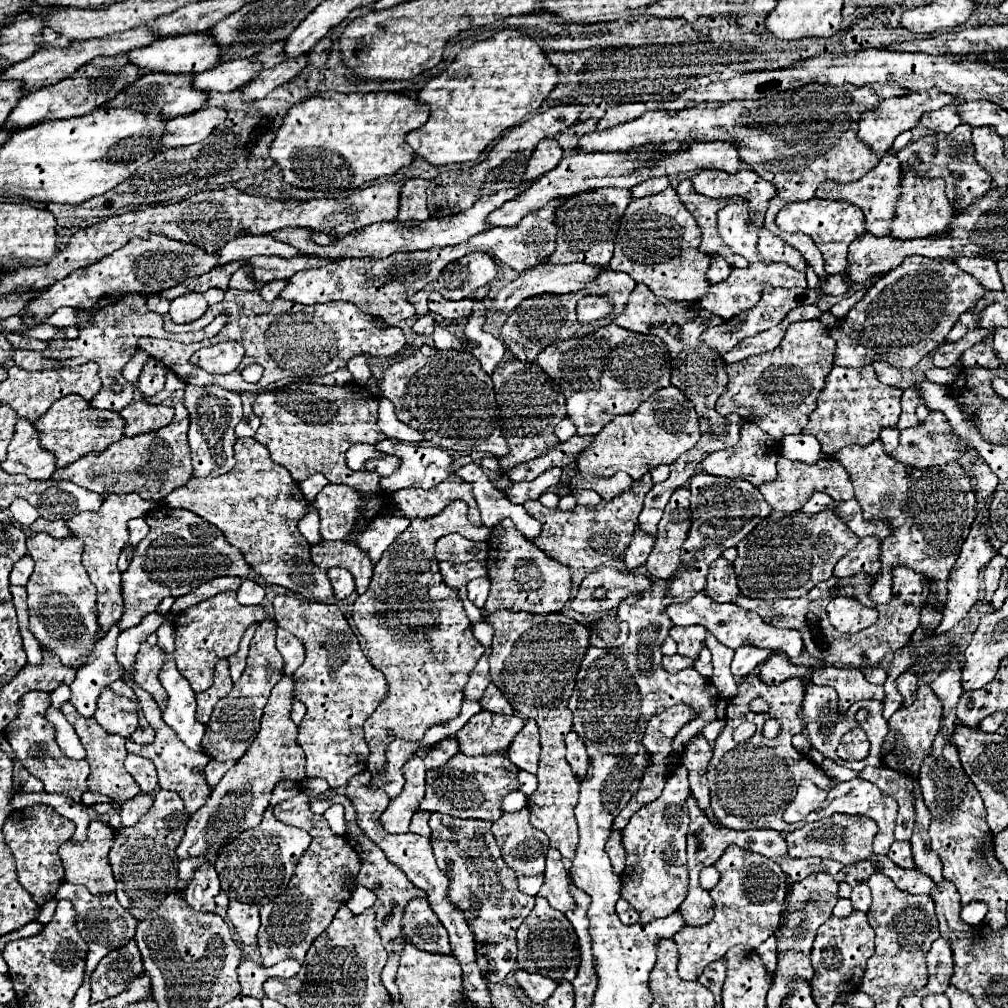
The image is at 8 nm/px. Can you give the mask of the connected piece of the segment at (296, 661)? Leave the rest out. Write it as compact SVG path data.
M285 629L276 630L275 645L277 651L283 655L283 661L285 661L285 675L293 675L295 669L303 663L305 659L305 649L303 649L303 643L291 635L289 631Z

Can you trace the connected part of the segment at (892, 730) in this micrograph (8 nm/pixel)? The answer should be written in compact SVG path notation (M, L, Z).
M921 685L917 701L909 707L899 707L899 711L891 715L889 733L881 745L881 763L893 771L917 777L921 763L931 753L933 739L939 731L939 719L941 719L941 701L933 695L929 685Z

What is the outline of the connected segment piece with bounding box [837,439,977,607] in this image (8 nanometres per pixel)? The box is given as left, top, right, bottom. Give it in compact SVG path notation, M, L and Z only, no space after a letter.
M875 439L869 445L849 445L837 453L837 459L845 471L849 471L855 499L861 503L865 519L889 519L893 527L891 535L881 543L883 567L877 583L871 587L871 599L875 603L887 603L891 599L889 571L897 565L905 565L913 567L913 571L921 571L927 579L937 583L937 607L943 607L947 577L957 561L961 543L967 539L975 521L977 495L969 471L965 471L957 461L923 469L907 467L885 451L881 439Z

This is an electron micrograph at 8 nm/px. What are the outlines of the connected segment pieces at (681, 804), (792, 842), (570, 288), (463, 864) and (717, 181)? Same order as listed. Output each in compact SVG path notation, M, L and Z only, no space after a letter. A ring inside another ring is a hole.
M683 765L677 767L677 771L673 771L673 779L669 779L669 783L665 783L663 793L653 801L647 803L645 807L641 807L631 821L627 823L627 827L623 829L623 849L627 853L627 867L621 873L621 891L619 895L639 911L641 919L639 923L651 923L655 919L667 917L673 911L677 911L677 907L681 905L681 901L687 895L687 855L685 855L685 837L687 837L687 827L689 827L689 811L687 811L687 797L689 797L689 783L687 783L687 771Z
M833 815L823 821L807 823L801 829L793 833L783 833L789 853L793 857L825 857L825 859L837 859L841 863L857 863L861 859L869 859L871 843L877 833L877 825L871 819L865 817L853 817L853 815Z
M567 263L567 265L537 265L531 271L523 271L519 279L515 279L513 283L509 283L507 287L503 287L499 291L499 295L493 299L493 309L503 311L503 313L511 313L513 309L517 309L521 305L523 299L529 297L537 297L543 293L553 293L553 295L563 295L563 293L575 293L587 287L589 281L593 281L597 275L601 275L603 267L597 265L589 265L589 263Z
M431 813L431 845L437 857L439 869L449 879L447 899L465 913L467 925L475 937L475 953L487 957L487 979L501 983L517 963L515 931L523 919L531 913L535 897L529 897L517 889L517 879L501 857L501 849L491 833L491 821L453 819L449 815ZM471 901L479 901L479 913L471 911Z
M743 169L733 175L725 171L699 171L693 177L693 187L705 197L743 197L751 209L761 209L761 219L769 207L769 201L777 195L777 189L751 169Z

